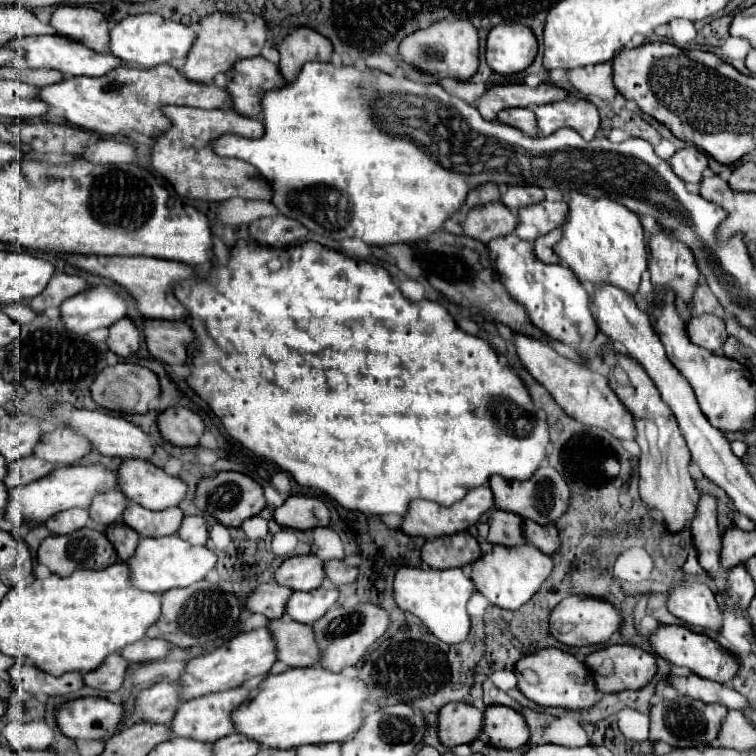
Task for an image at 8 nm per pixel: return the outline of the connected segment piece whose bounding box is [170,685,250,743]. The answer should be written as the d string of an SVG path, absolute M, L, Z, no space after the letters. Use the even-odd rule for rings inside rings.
M242 685L242 687L234 687L230 691L220 691L220 693L210 693L206 697L196 697L190 701L184 701L178 707L178 715L174 715L174 723L172 733L178 737L190 737L190 739L204 739L206 743L214 743L230 733L234 733L234 721L232 721L232 713L234 709L238 709L246 699L248 699L250 691Z

